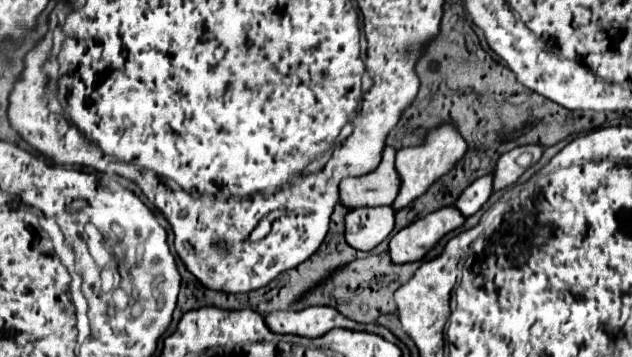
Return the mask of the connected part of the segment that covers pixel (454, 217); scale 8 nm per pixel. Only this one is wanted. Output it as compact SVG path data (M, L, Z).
M454 207L438 209L414 221L412 225L398 231L390 241L390 257L394 263L414 263L422 261L430 249L438 245L438 241L450 231L462 227L466 217Z

